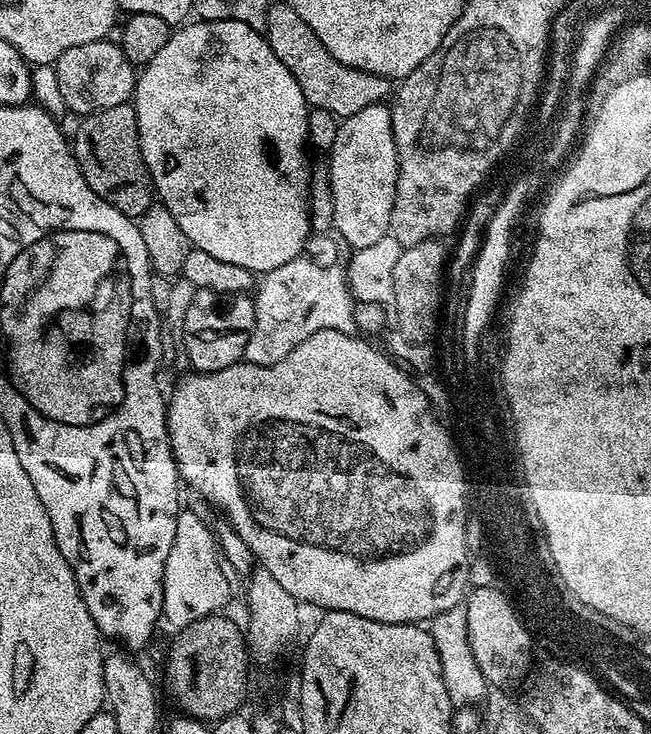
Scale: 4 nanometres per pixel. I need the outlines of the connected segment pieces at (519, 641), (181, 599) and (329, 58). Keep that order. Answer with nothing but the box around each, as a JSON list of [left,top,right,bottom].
[[462,587,534,689],[162,510,232,630],[262,2,389,118]]

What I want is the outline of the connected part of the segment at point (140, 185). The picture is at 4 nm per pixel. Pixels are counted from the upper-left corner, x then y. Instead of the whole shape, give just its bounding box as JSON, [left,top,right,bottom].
[71,103,154,218]

